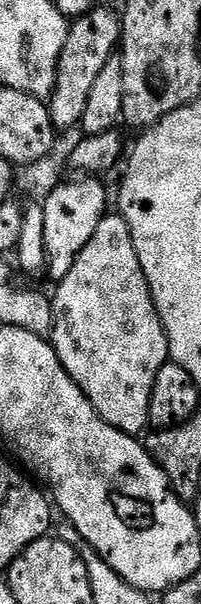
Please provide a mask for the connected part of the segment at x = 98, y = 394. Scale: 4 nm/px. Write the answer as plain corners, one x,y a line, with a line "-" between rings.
110,211
100,219
92,239
88,239
84,251
80,251
76,263
72,263
72,271
57,282
55,289
58,290
52,293
54,328
49,340
64,371
68,371
76,387
84,391
92,407
109,425
122,433
145,434
150,425
152,387
160,367
168,363
170,344
166,342
166,329
154,306
148,279
144,279
144,271
132,243
132,231
128,231
128,223
121,212

